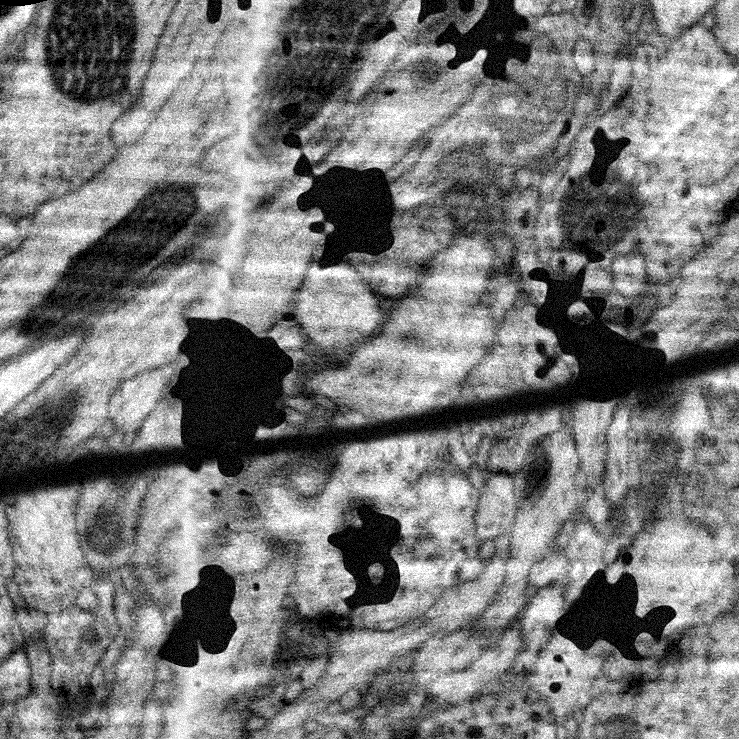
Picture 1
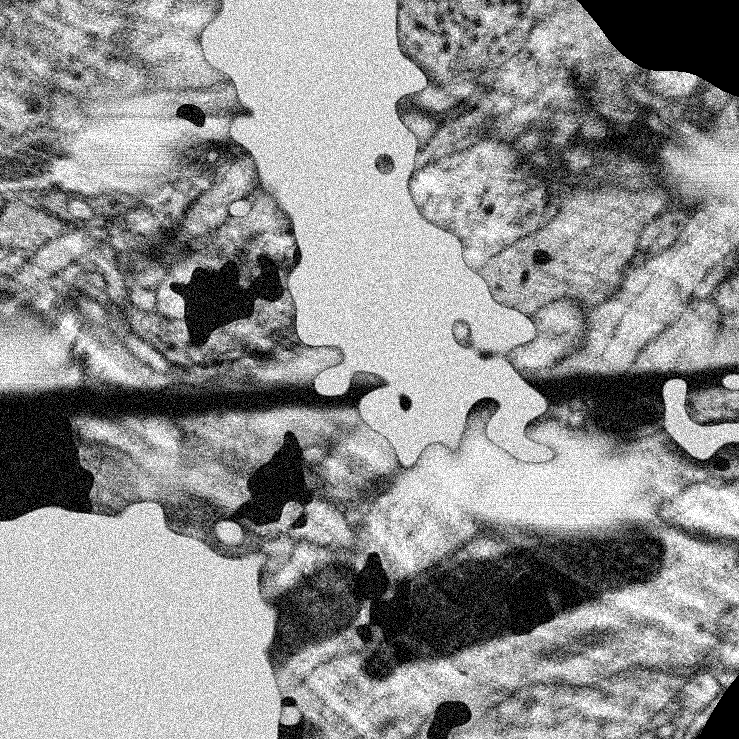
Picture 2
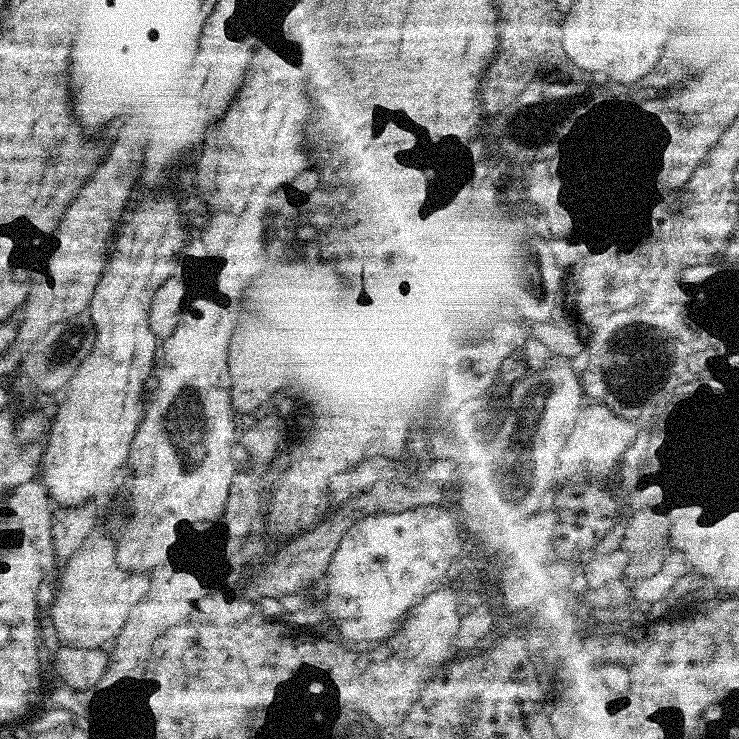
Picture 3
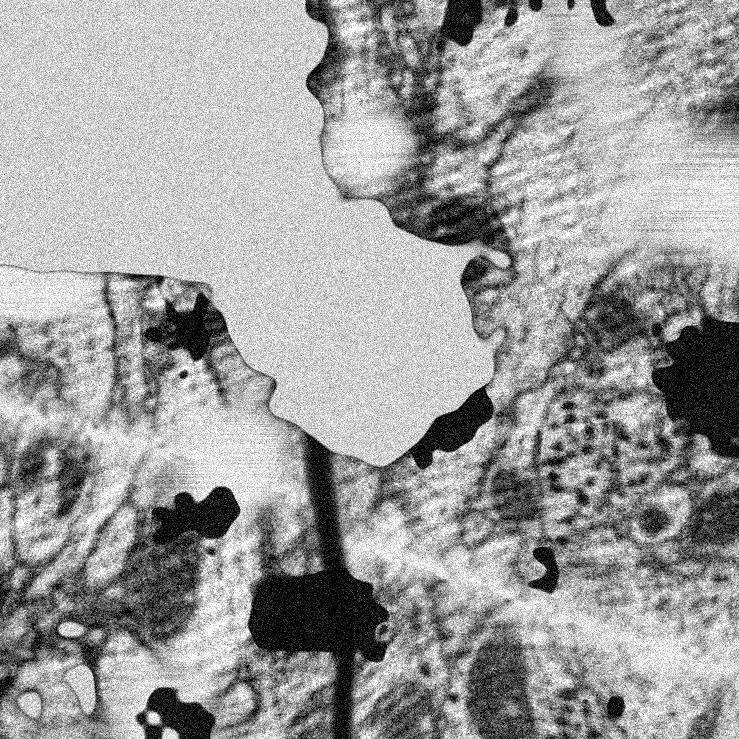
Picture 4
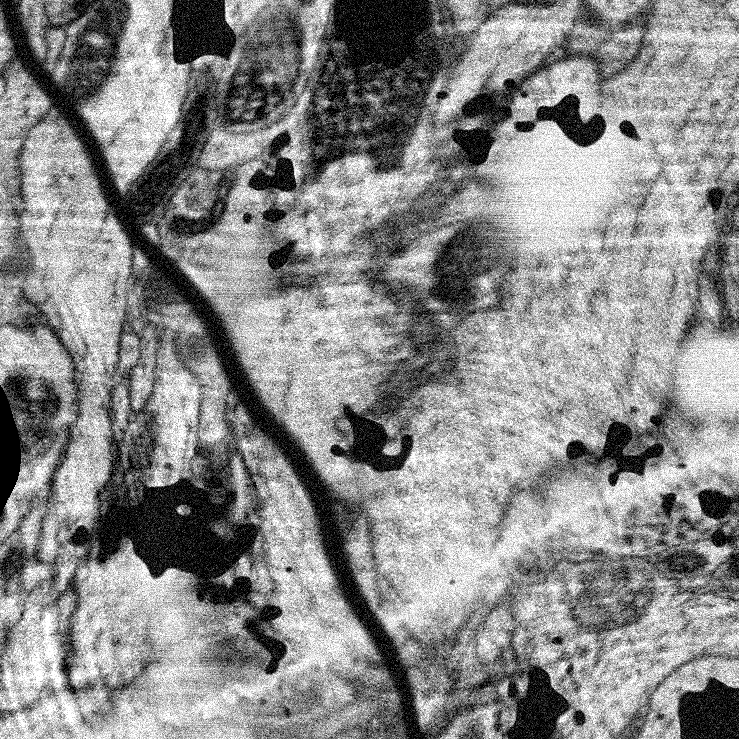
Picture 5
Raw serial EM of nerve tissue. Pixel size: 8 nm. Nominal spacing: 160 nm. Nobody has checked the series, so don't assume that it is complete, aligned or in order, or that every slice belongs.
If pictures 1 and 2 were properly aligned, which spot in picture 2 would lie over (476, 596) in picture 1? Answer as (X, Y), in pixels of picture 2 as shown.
(415, 126)

